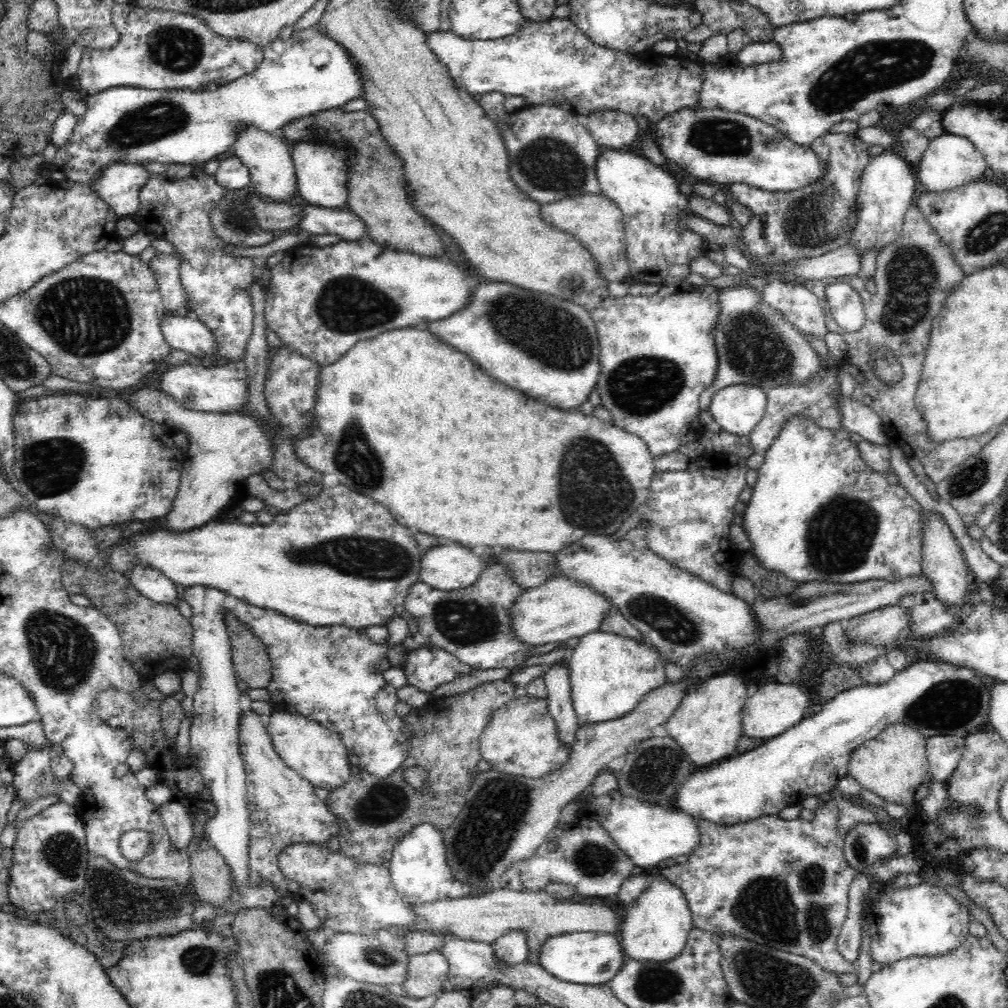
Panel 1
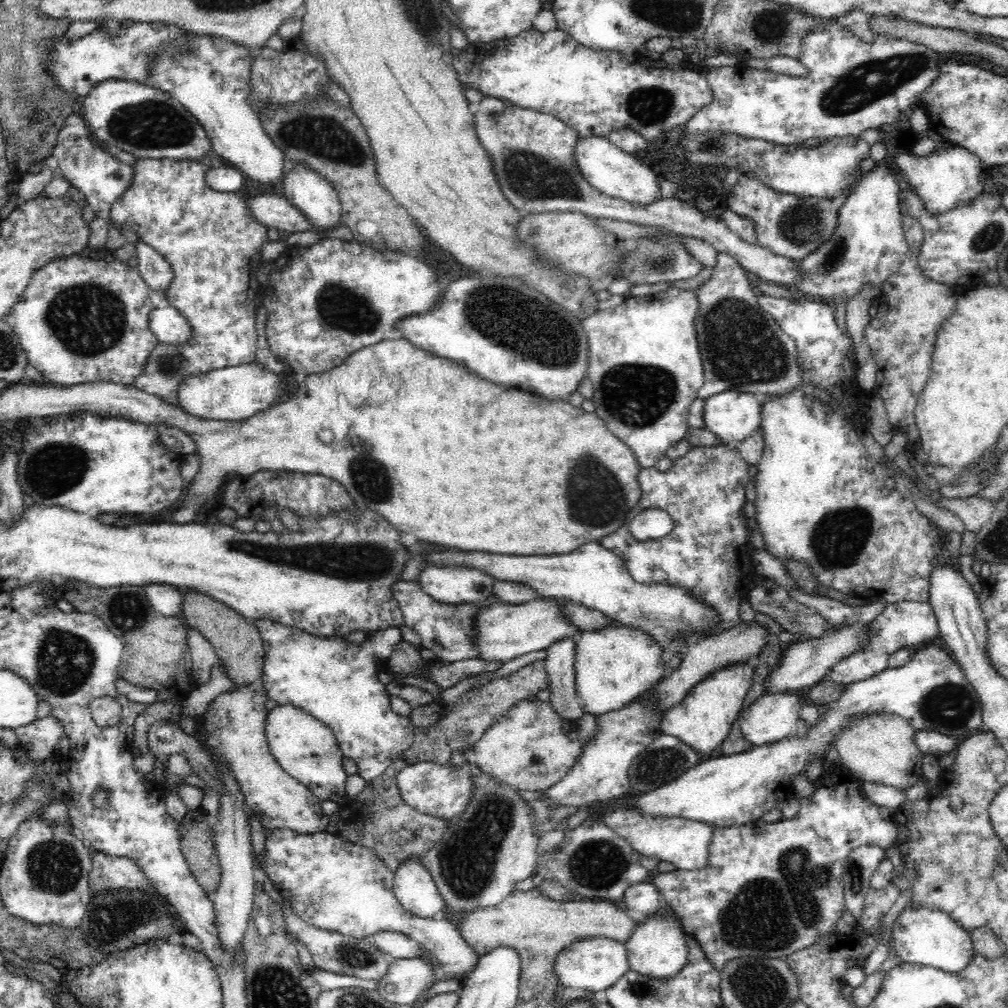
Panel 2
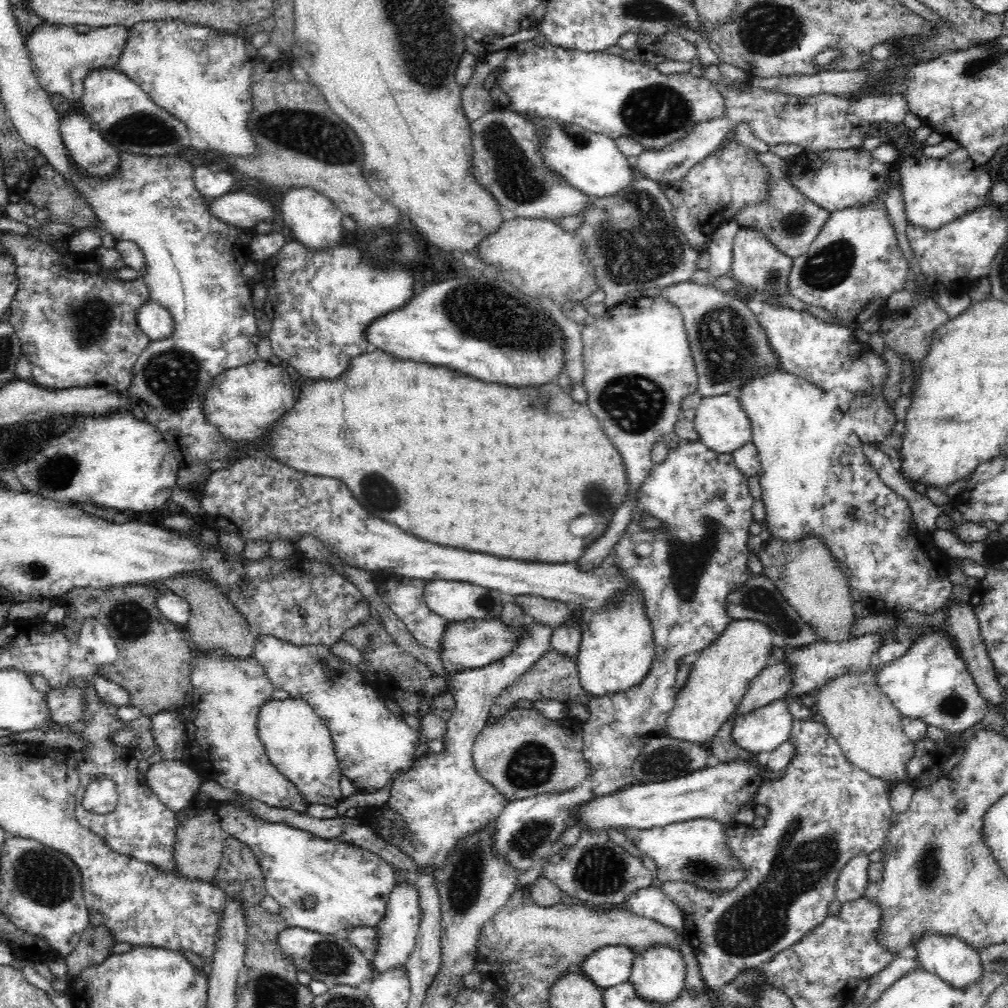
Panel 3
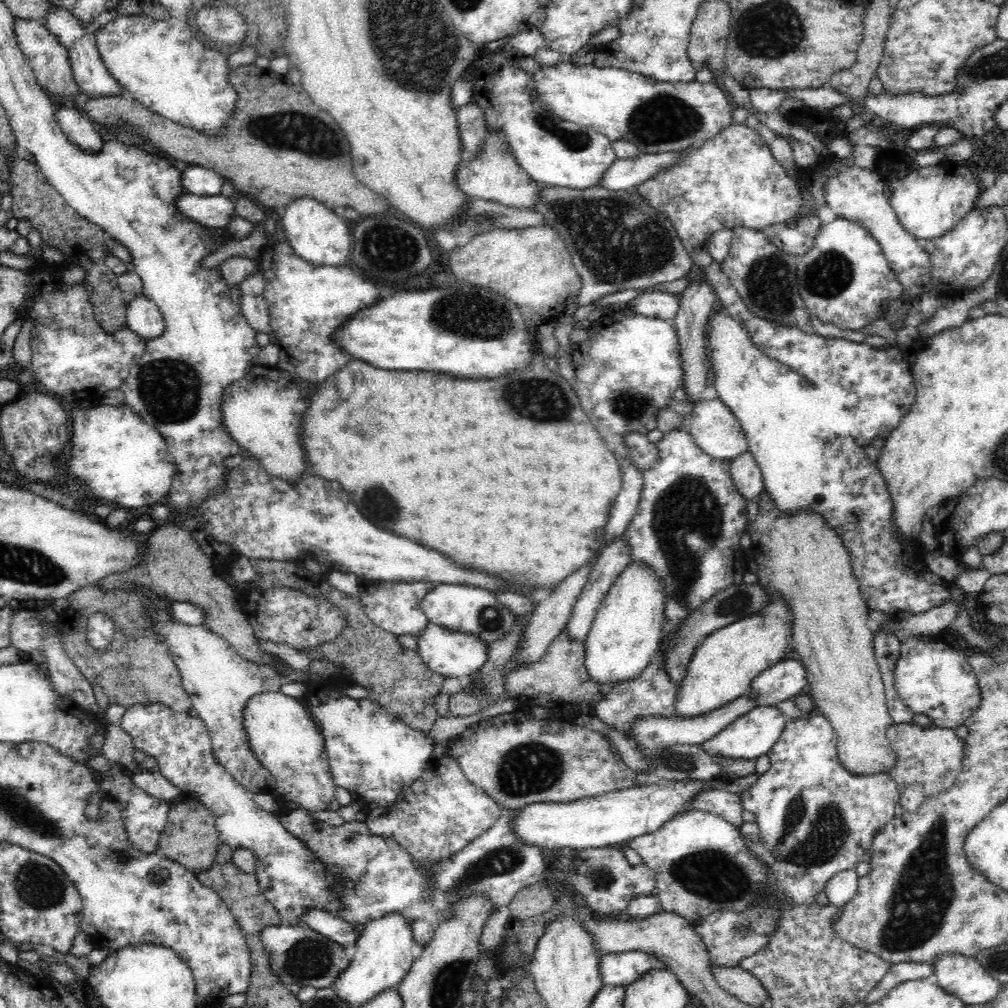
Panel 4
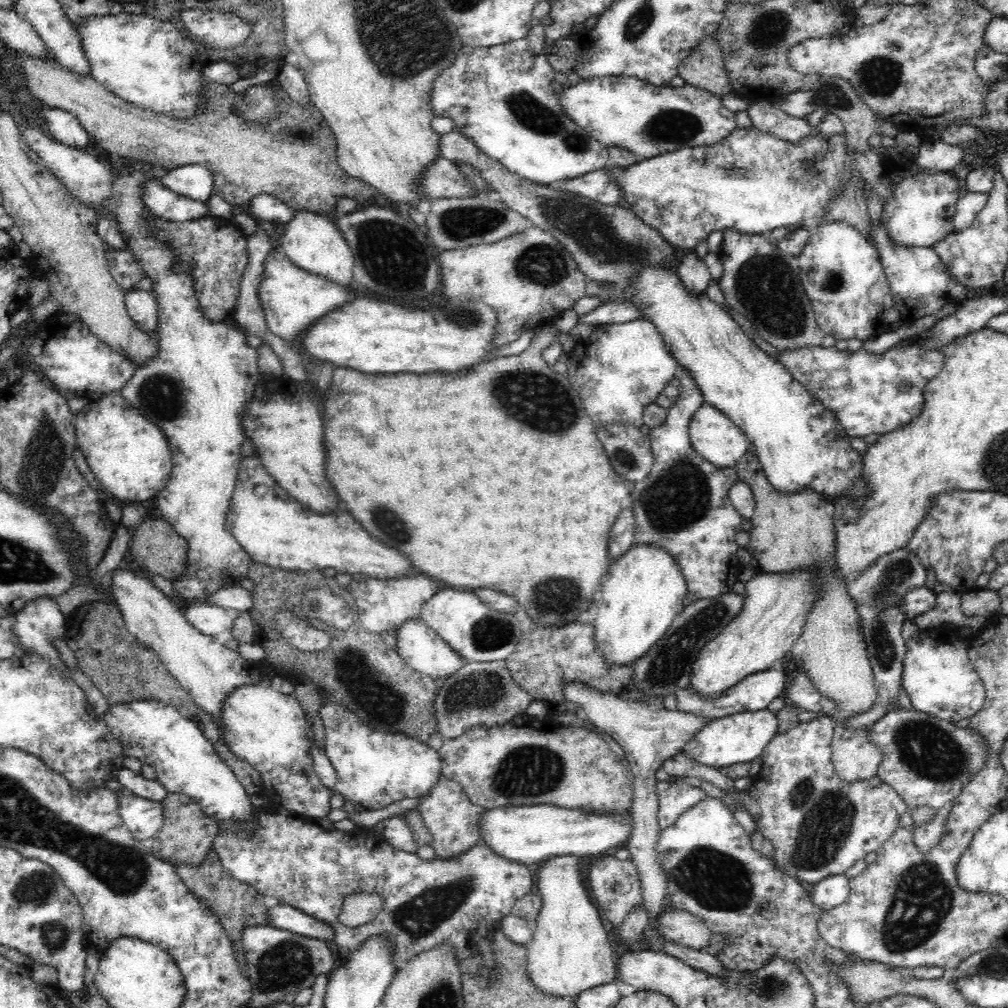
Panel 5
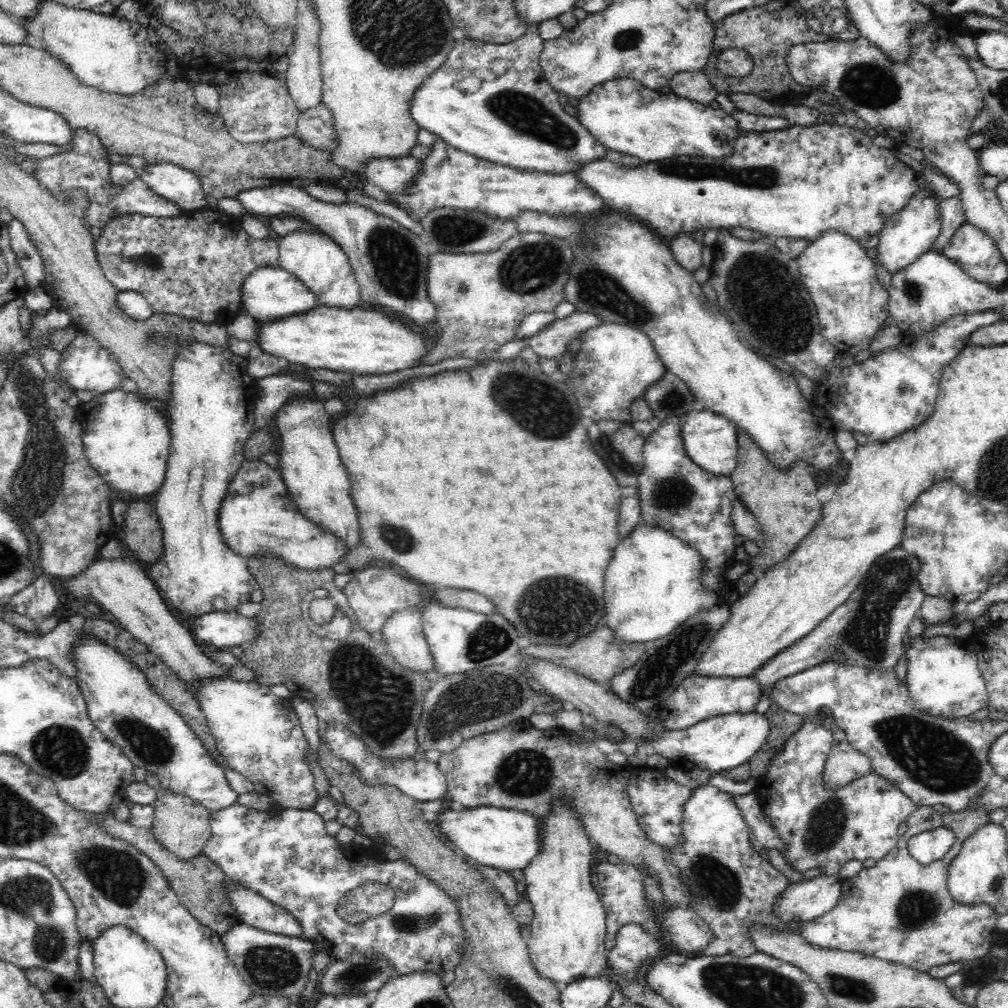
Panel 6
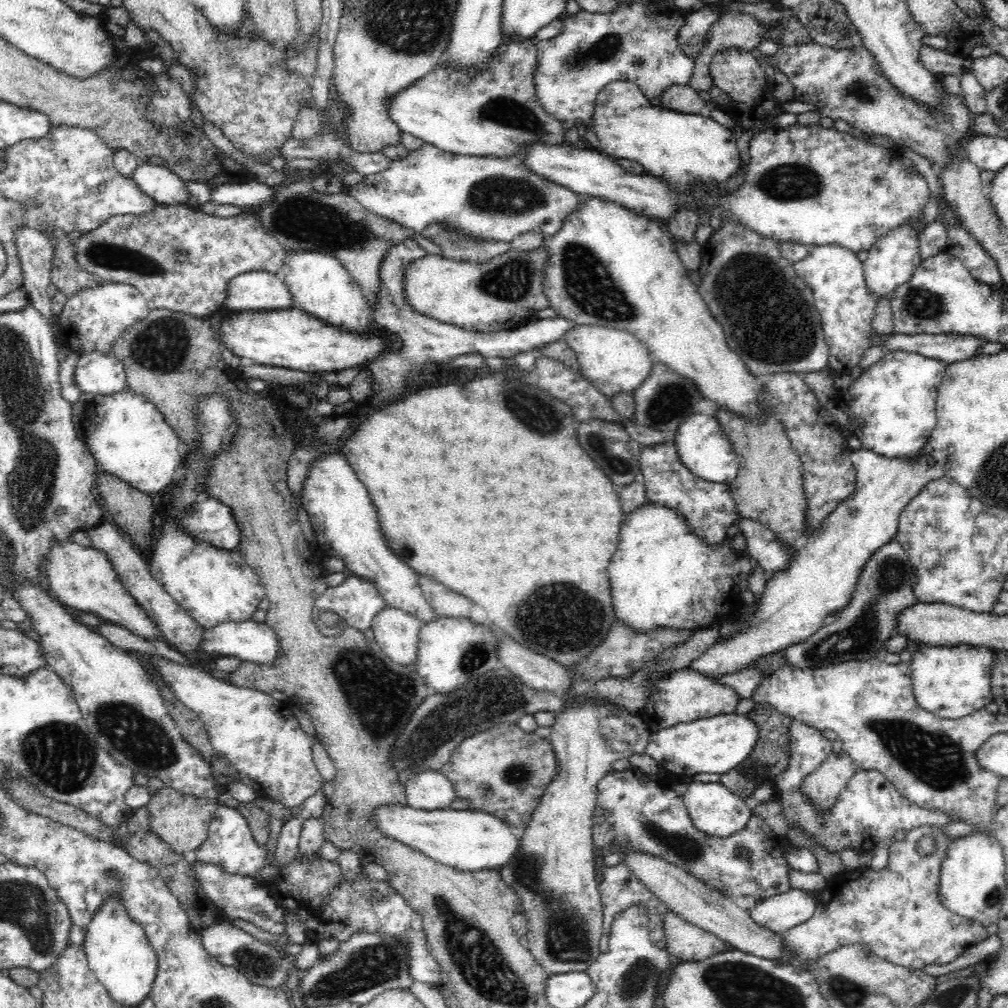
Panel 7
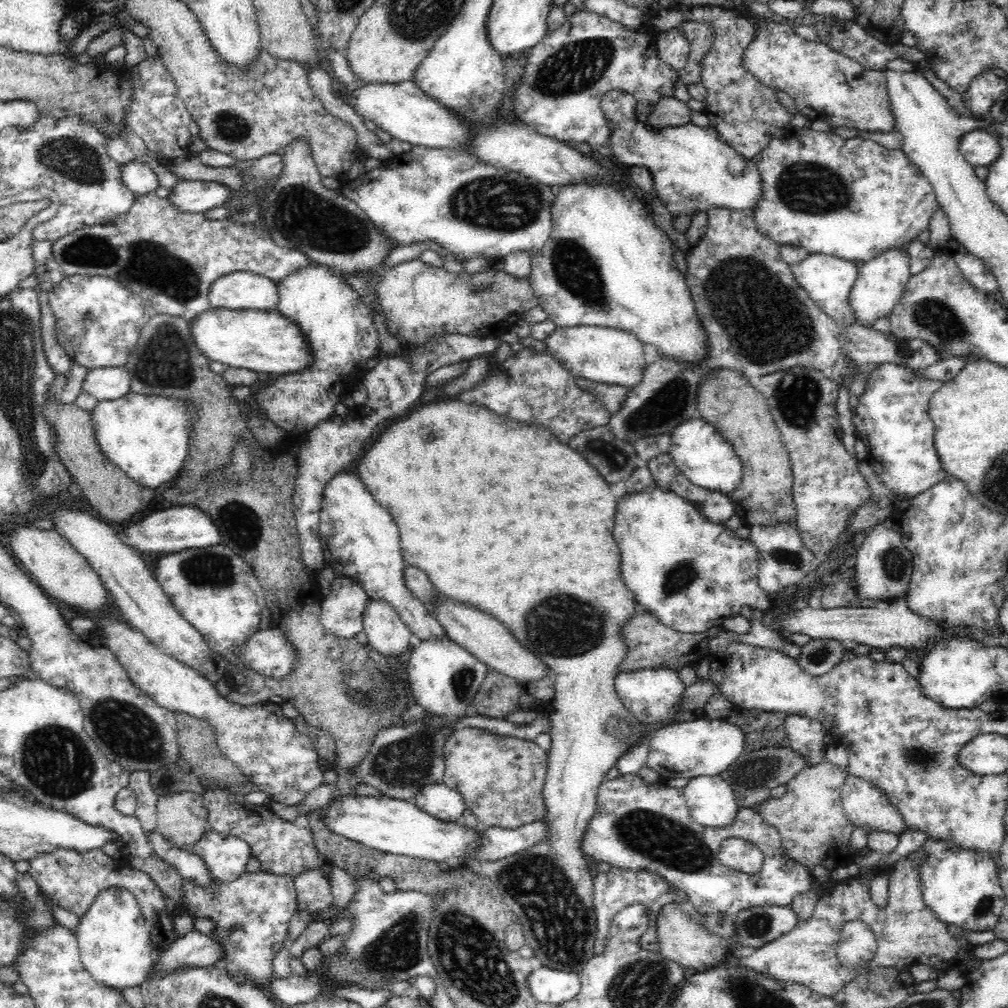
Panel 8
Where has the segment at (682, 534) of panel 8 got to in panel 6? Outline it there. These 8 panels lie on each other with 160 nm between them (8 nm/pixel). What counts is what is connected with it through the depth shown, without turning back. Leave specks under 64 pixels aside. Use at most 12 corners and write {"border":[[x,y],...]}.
{"border":[[646,523],[605,572],[602,624],[646,643],[726,603],[698,550]]}

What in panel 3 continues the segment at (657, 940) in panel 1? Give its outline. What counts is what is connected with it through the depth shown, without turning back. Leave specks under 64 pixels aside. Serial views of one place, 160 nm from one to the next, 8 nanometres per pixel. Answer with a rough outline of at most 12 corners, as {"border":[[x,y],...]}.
{"border":[[655,945],[629,981],[648,1003],[674,1003],[685,988],[684,954]]}

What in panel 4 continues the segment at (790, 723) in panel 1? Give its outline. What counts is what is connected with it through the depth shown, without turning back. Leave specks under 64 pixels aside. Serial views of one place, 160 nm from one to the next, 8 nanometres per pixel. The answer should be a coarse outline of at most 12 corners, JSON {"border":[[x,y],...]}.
{"border":[[756,706],[702,750],[714,758],[757,759],[789,721]]}

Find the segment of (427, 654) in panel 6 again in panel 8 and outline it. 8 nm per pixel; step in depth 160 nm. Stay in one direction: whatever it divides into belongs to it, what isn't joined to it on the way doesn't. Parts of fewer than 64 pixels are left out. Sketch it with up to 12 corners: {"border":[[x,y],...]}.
{"border":[[388,601],[363,612],[367,642],[387,657],[410,648],[410,629]]}

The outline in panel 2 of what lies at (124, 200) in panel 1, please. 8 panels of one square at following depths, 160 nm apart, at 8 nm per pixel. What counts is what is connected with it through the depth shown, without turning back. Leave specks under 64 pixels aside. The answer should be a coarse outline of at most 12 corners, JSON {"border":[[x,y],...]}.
{"border":[[70,114],[52,155],[96,218],[86,251],[105,248],[109,210],[130,186],[133,165],[94,143]]}

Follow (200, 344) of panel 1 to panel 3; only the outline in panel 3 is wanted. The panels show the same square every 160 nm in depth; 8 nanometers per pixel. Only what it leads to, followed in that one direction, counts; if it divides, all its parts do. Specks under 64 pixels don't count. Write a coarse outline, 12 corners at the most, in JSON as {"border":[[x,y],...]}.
{"border":[[150,300],[138,309],[138,326],[150,340],[172,336],[169,309]]}

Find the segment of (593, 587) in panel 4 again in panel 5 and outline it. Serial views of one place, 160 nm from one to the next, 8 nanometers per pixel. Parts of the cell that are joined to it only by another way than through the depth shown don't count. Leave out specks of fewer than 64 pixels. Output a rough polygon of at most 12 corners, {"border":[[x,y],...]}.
{"border":[[633,508],[620,512],[608,540],[612,564],[635,544]]}

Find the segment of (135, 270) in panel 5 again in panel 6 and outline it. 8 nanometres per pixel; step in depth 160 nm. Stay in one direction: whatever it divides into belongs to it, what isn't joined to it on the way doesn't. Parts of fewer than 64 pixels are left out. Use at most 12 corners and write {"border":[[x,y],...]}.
{"border":[[216,208],[118,215],[94,251],[117,291],[226,327],[277,240]]}

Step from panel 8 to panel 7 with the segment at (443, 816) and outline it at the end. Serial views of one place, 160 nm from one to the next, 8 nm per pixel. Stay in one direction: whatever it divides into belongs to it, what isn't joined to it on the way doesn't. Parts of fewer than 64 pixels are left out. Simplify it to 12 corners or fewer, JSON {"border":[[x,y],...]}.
{"border":[[433,770],[405,782],[408,806],[448,810],[457,798],[450,779]]}

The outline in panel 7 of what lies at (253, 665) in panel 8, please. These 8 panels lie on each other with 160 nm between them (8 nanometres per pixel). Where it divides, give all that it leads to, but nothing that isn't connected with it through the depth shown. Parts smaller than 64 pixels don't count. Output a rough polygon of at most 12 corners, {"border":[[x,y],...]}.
{"border":[[222,622],[206,628],[210,654],[270,664],[278,635],[265,622]]}

